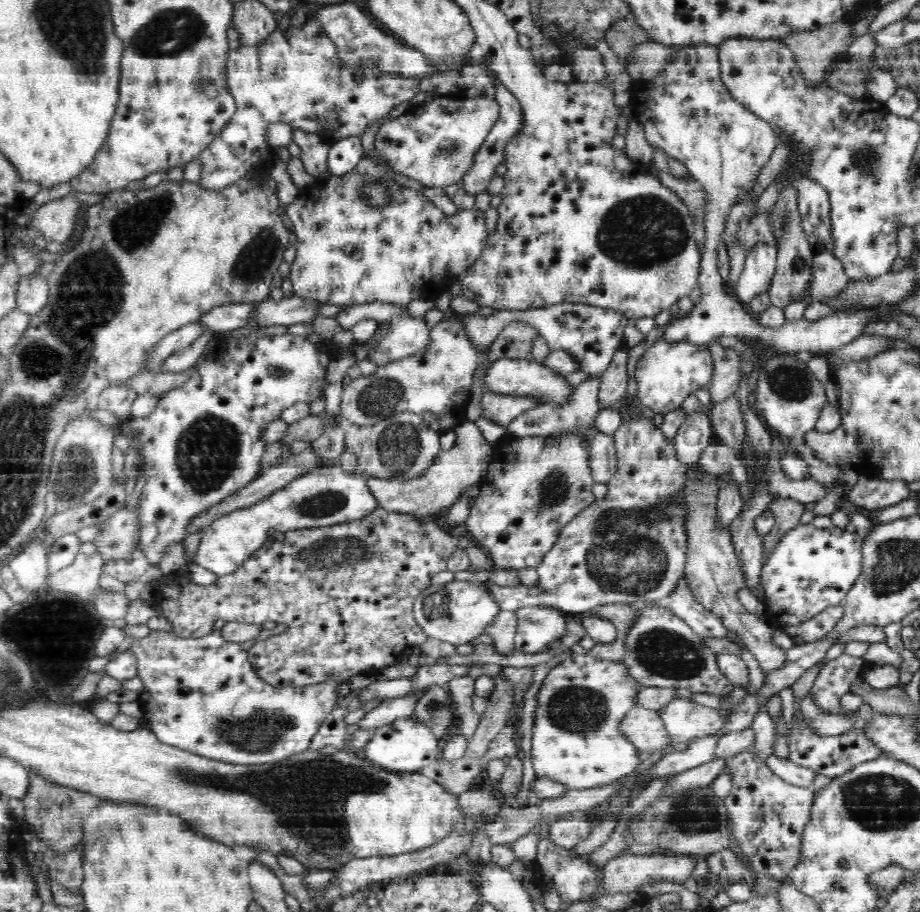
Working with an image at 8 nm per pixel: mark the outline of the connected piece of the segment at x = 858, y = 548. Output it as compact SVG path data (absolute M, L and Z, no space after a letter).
M800 523L786 533L773 548L773 551L763 558L760 576L765 594L762 598L765 606L763 619L777 631L786 626L800 626L826 608L842 604L847 592L862 575L862 542L863 540L856 532L834 526L830 529L816 528L812 523Z

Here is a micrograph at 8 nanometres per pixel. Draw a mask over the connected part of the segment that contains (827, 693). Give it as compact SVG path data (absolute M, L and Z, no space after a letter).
M841 653L819 670L811 688L813 698L816 698L816 702L824 710L838 712L840 697L850 693L852 684L861 679L862 670L866 667L867 663L863 658Z

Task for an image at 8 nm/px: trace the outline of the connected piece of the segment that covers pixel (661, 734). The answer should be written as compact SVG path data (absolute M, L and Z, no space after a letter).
M636 705L626 712L618 730L627 735L638 752L660 752L668 744L668 733L658 711Z

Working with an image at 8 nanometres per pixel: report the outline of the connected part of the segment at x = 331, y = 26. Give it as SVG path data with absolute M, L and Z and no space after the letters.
M345 2L324 6L319 5L316 8L316 17L320 19L322 30L324 30L326 35L328 35L328 38L336 45L338 61L340 61L340 65L342 65L342 67L346 67L346 69L354 69L358 66L360 59L372 60L372 62L374 62L382 72L400 74L405 78L414 77L417 80L434 75L436 72L440 72L436 71L434 66L430 66L430 61L428 61L426 55L418 51L418 49L412 48L406 45L406 43L402 44L399 39L390 34L384 34L384 32L387 31L378 30L378 28L376 28L376 22L374 22L374 24L368 24L368 16L362 12L362 8L364 8L363 5L358 4L358 2Z

